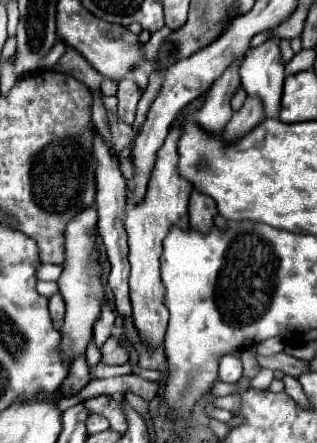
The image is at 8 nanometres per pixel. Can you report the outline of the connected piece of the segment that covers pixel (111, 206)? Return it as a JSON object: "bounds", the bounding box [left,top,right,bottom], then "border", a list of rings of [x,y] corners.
{"bounds":[94,135,132,317],"border":[[[96,135],[96,141],[94,141],[94,157],[98,161],[98,167],[96,167],[96,207],[98,207],[98,231],[102,235],[102,241],[104,241],[104,247],[106,247],[106,253],[108,253],[108,261],[112,265],[112,271],[110,271],[110,277],[108,277],[108,285],[114,293],[114,303],[116,303],[116,311],[124,317],[128,317],[132,313],[132,307],[130,307],[130,297],[128,297],[128,273],[130,273],[130,265],[128,265],[128,243],[126,243],[126,233],[124,233],[124,227],[122,227],[122,221],[124,221],[124,213],[126,213],[126,183],[124,183],[124,177],[122,173],[118,171],[118,161],[110,155],[108,147],[104,145],[104,141],[100,139],[100,135]]]}

